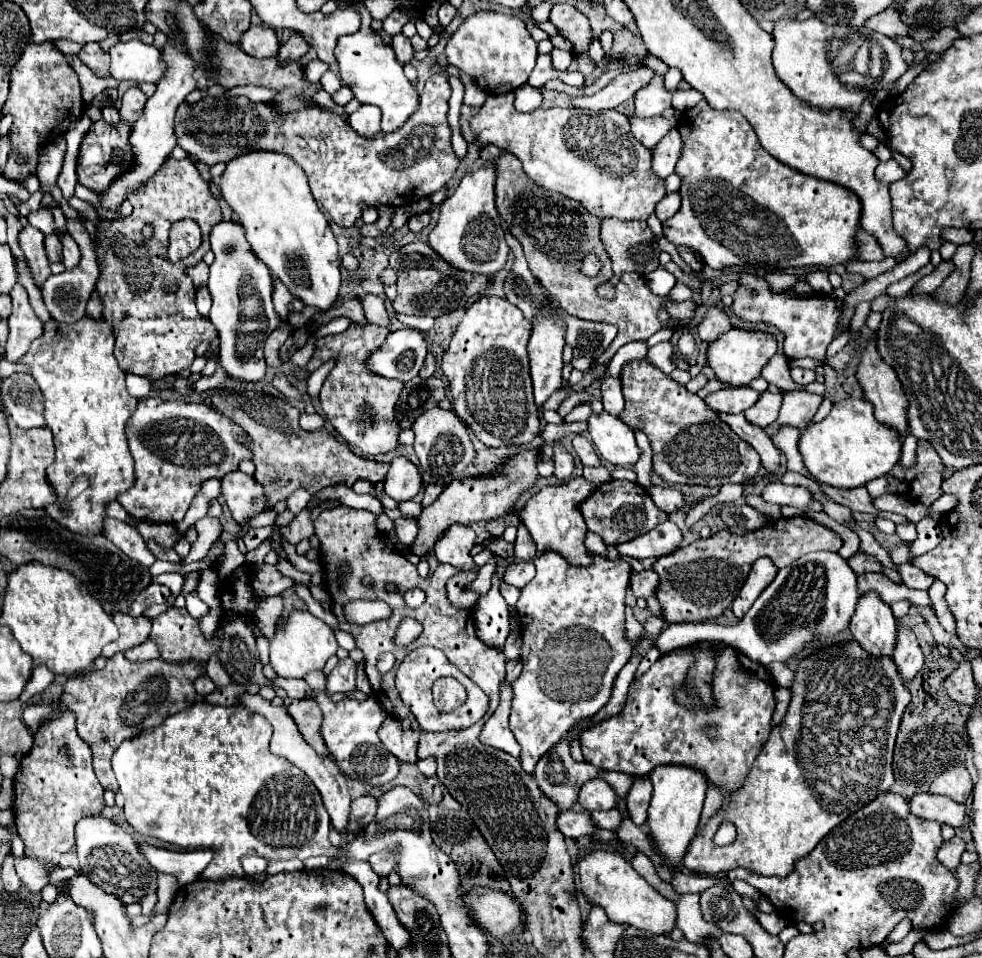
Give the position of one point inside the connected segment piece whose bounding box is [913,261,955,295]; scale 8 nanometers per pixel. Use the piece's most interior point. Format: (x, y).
(926, 286)

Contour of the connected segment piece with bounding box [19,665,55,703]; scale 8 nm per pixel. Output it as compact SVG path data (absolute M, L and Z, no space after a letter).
M35 665L33 679L27 683L27 687L19 699L26 703L33 695L39 695L49 683L53 683L53 679L55 679L55 673L51 669L47 669L45 665Z

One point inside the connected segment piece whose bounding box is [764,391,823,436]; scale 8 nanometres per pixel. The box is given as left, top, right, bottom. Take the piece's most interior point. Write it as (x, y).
(798, 408)

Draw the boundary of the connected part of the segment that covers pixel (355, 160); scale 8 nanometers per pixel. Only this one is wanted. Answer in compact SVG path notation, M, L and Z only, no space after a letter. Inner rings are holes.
M445 75L429 77L419 99L419 109L413 113L413 117L409 117L409 121L395 133L379 133L375 139L365 139L357 135L353 129L345 125L345 121L339 115L319 105L311 109L299 109L295 113L281 113L273 105L253 103L247 97L233 97L231 101L219 99L215 101L215 107L211 107L209 99L201 99L199 103L181 103L177 109L175 135L179 147L183 147L191 157L209 167L255 149L279 151L293 157L295 163L303 167L303 171L307 173L315 201L331 215L331 219L337 225L351 227L357 221L357 217L361 217L363 207L375 207L379 203L397 207L419 201L443 189L455 175L461 159L455 155L451 147L451 127L447 123L449 95L451 87ZM195 107L201 107L201 115L193 115Z

